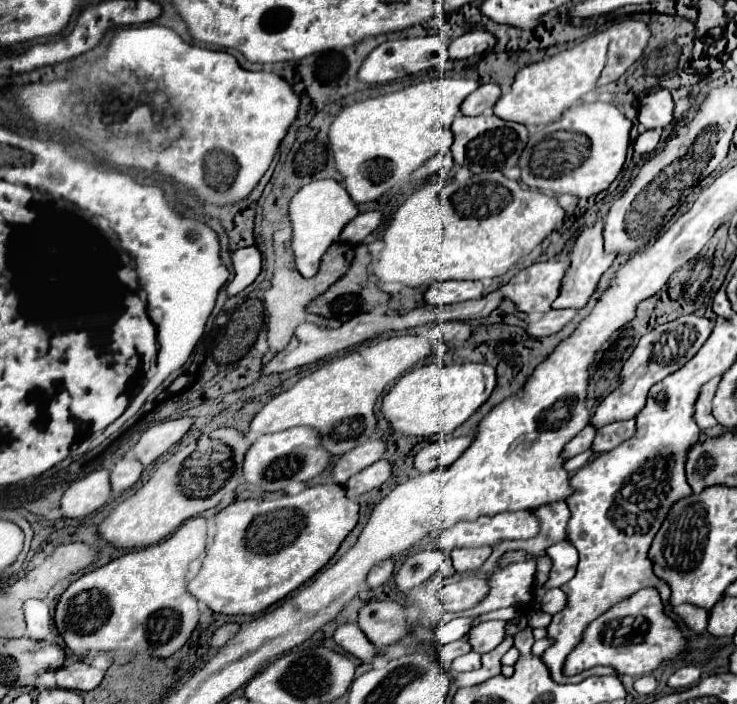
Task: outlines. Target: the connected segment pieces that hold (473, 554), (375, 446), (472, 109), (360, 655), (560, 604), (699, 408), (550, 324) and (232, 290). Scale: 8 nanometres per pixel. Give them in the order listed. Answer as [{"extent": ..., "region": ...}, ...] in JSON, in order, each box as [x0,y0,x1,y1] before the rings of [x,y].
[{"extent":[453,547,491,571],"region":[[[479,547],[479,549],[453,549],[453,567],[455,571],[469,571],[479,569],[487,557],[491,555],[491,547]]]},{"extent":[333,439,387,485],"region":[[[373,439],[373,441],[365,441],[363,445],[351,449],[349,453],[345,453],[343,457],[339,457],[339,461],[333,467],[333,479],[339,485],[345,485],[347,479],[355,473],[359,473],[361,469],[373,465],[375,461],[379,461],[387,451],[387,445],[383,439]]]},{"extent":[461,83,501,115],"region":[[[485,83],[479,89],[475,89],[475,93],[471,93],[471,97],[467,97],[467,101],[463,101],[461,105],[461,113],[463,115],[483,115],[489,113],[495,105],[495,101],[499,99],[501,89],[495,83]]]},{"extent":[333,625,379,663],"region":[[[341,625],[335,631],[333,639],[339,647],[343,647],[347,653],[355,655],[361,661],[371,663],[373,659],[379,657],[377,647],[365,637],[365,633],[359,629],[359,625]]]},{"extent":[541,588,567,615],"region":[[[553,588],[545,593],[541,603],[542,611],[554,615],[565,608],[567,596],[560,588]]]},{"extent":[695,377,719,431],"region":[[[713,377],[709,383],[705,383],[705,387],[701,389],[701,395],[699,395],[697,403],[695,403],[695,421],[703,431],[713,429],[717,425],[717,421],[711,415],[711,401],[713,401],[717,383],[719,383],[719,377]]]},{"extent":[527,309,577,337],"region":[[[551,309],[543,319],[531,323],[527,327],[529,335],[539,335],[539,337],[545,337],[545,335],[551,335],[551,333],[557,333],[559,329],[563,329],[573,317],[577,315],[575,309]]]},{"extent":[227,245,261,295],"region":[[[251,245],[251,247],[243,247],[237,249],[233,253],[233,267],[235,267],[235,277],[233,281],[227,285],[227,293],[229,295],[237,295],[241,293],[247,285],[251,285],[257,275],[261,273],[261,251],[259,247]]]}]

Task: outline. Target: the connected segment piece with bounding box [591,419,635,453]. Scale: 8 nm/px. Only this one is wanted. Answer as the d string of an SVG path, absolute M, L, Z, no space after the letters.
M635 419L611 423L611 425L607 425L607 427L603 427L603 429L597 431L597 437L595 437L591 449L593 449L595 453L609 451L609 449L621 445L623 441L627 441L633 433L635 433Z

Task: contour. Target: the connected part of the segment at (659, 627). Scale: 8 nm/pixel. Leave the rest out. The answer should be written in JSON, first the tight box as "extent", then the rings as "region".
{"extent":[563,587,691,677],"region":[[[645,587],[631,595],[627,601],[615,605],[601,617],[597,617],[585,631],[583,641],[567,657],[563,671],[567,675],[581,673],[593,665],[611,665],[623,675],[641,677],[653,673],[663,665],[673,665],[685,661],[691,653],[689,637],[677,627],[673,615],[663,605],[659,591],[655,587]]]}

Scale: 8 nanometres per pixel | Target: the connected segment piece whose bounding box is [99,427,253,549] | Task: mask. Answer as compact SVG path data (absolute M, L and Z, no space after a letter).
M219 427L213 431L213 437L201 435L197 441L161 463L149 483L145 483L133 497L119 503L105 517L99 525L101 537L123 549L155 545L169 537L183 521L213 509L225 493L239 487L243 479L243 457L251 443L253 437L235 427Z

